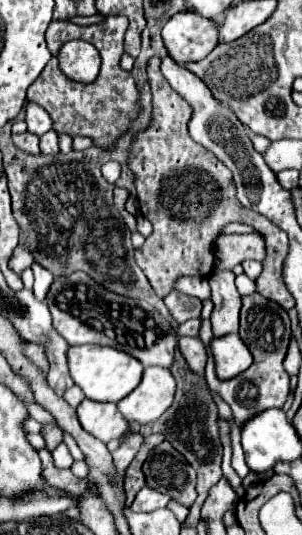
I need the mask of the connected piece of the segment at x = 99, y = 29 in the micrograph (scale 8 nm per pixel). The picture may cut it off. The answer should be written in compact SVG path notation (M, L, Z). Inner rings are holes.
M109 16L103 22L91 24L91 26L77 26L69 21L52 21L49 24L45 40L53 58L47 62L47 66L43 68L39 78L29 86L27 100L39 104L47 114L51 114L53 130L57 134L89 136L89 138L93 138L93 142L97 146L111 148L115 144L115 138L125 132L125 128L129 126L131 120L135 120L135 116L139 112L139 106L137 106L139 92L137 92L131 72L125 72L119 66L119 60L123 54L125 30L127 30L127 18L119 18L119 16ZM73 38L81 38L81 40L93 44L101 54L101 60L103 60L101 72L93 84L73 82L67 76L63 76L57 66L55 56L57 56L59 48Z

